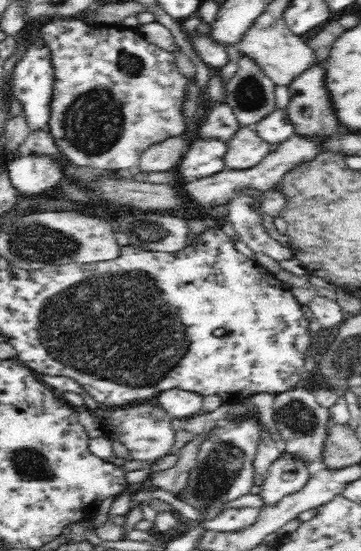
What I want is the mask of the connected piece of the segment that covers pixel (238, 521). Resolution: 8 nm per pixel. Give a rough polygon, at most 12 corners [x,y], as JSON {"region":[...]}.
{"region":[[226,508],[203,527],[239,533],[257,523],[260,509]]}

